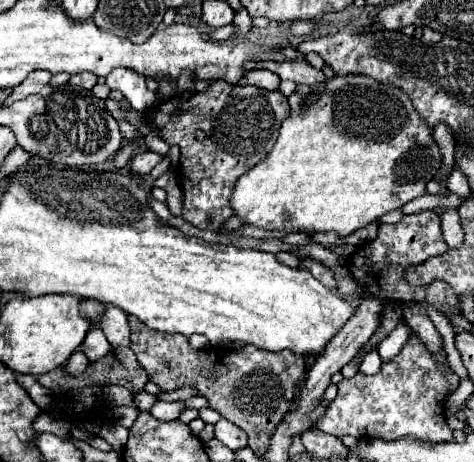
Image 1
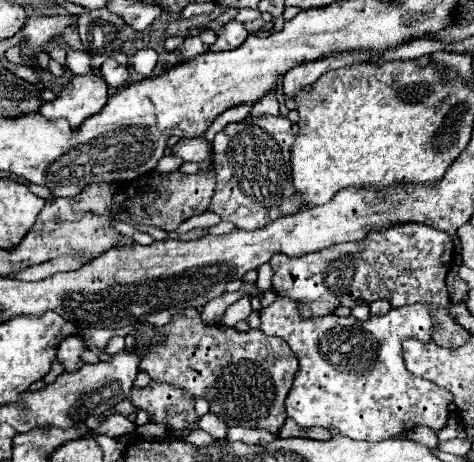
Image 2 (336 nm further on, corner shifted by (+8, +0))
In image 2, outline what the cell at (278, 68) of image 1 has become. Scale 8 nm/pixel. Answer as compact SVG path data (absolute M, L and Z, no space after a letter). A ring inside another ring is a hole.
M230 21L230 23L224 23L224 25L210 23L210 27L218 33L218 41L210 47L212 53L236 49L236 47L240 45L240 37L248 37L248 31L246 31L244 25L238 23L238 21Z

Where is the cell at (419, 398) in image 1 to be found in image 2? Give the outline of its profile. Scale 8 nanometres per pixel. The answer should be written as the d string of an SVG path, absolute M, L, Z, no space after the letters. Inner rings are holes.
M276 297L272 305L260 311L260 319L262 319L260 329L266 335L282 337L292 347L292 351L300 361L300 369L294 377L294 385L286 397L286 413L300 427L338 429L342 435L350 439L366 439L366 441L392 439L418 425L426 425L434 433L444 429L452 393L424 377L412 375L406 369L402 357L404 339L410 337L420 341L432 341L432 327L436 327L436 323L428 305L414 303L414 305L390 309L386 315L370 317L368 321L358 321L356 317L338 317L338 315L302 319L292 301L284 297Z

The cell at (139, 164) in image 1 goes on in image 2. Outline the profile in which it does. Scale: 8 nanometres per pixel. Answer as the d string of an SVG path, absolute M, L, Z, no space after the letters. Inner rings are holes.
M196 137L196 139L180 139L174 147L172 147L172 155L180 157L182 161L204 161L210 159L210 147L206 143L204 137Z

